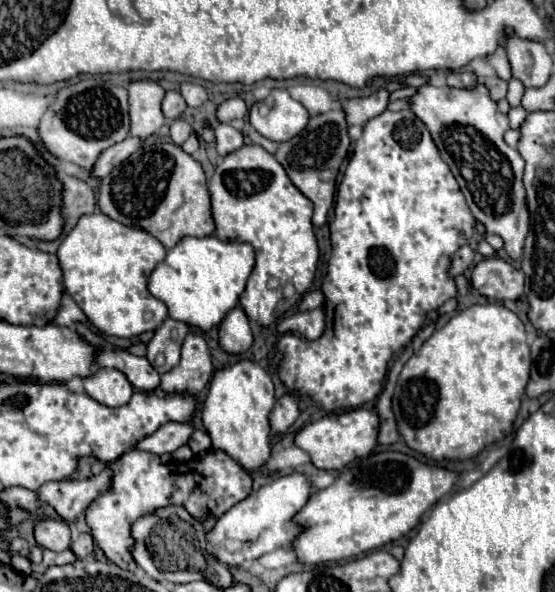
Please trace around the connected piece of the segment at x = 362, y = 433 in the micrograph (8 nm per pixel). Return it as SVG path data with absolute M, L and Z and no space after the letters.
M357 408L357 410L347 410L347 412L323 416L321 420L305 426L295 436L295 444L311 454L311 462L317 468L339 470L343 466L347 466L349 462L367 456L377 444L377 434L379 434L377 412L371 412L367 408Z

